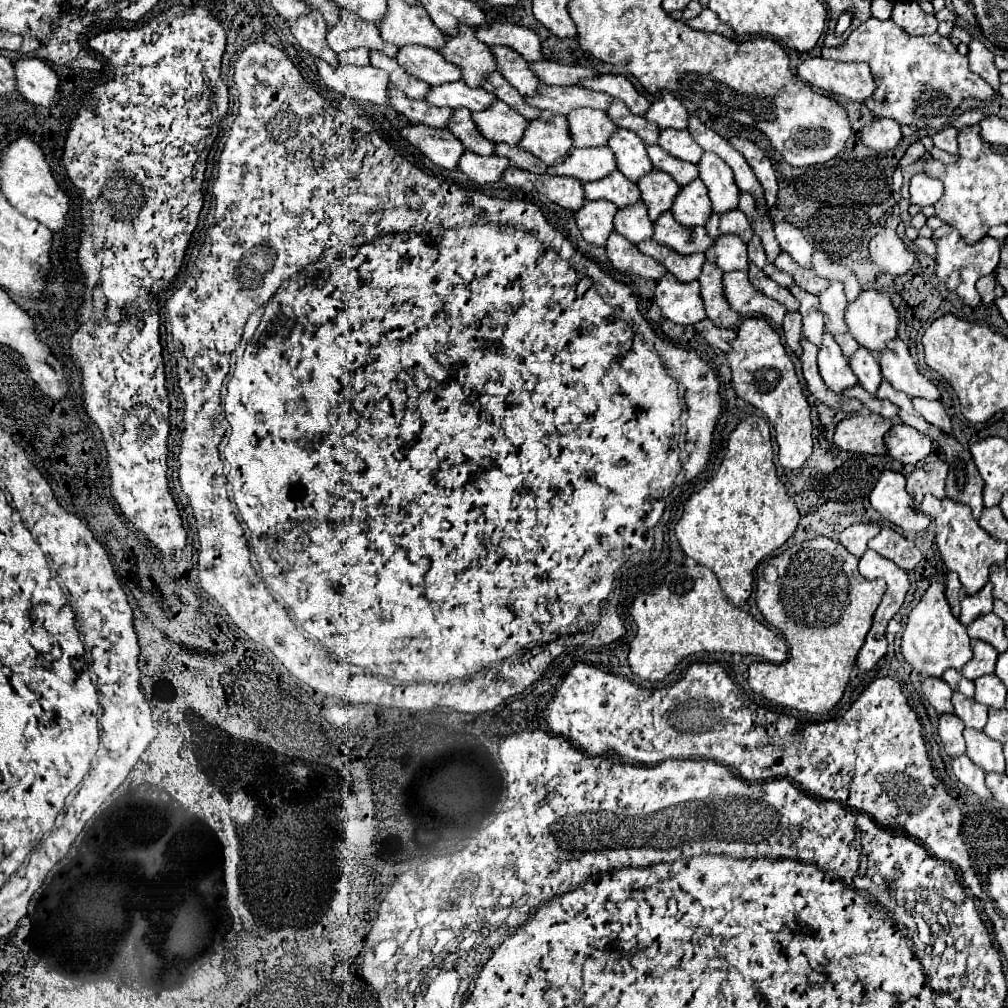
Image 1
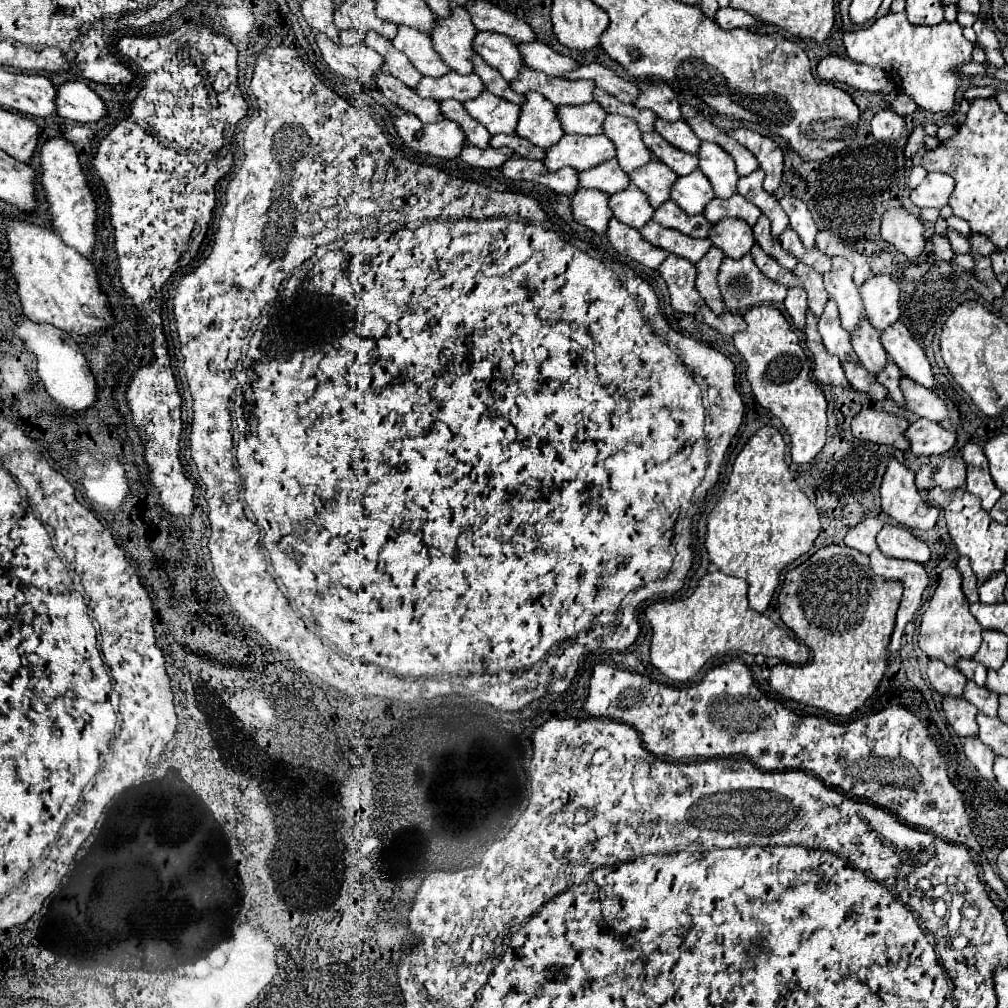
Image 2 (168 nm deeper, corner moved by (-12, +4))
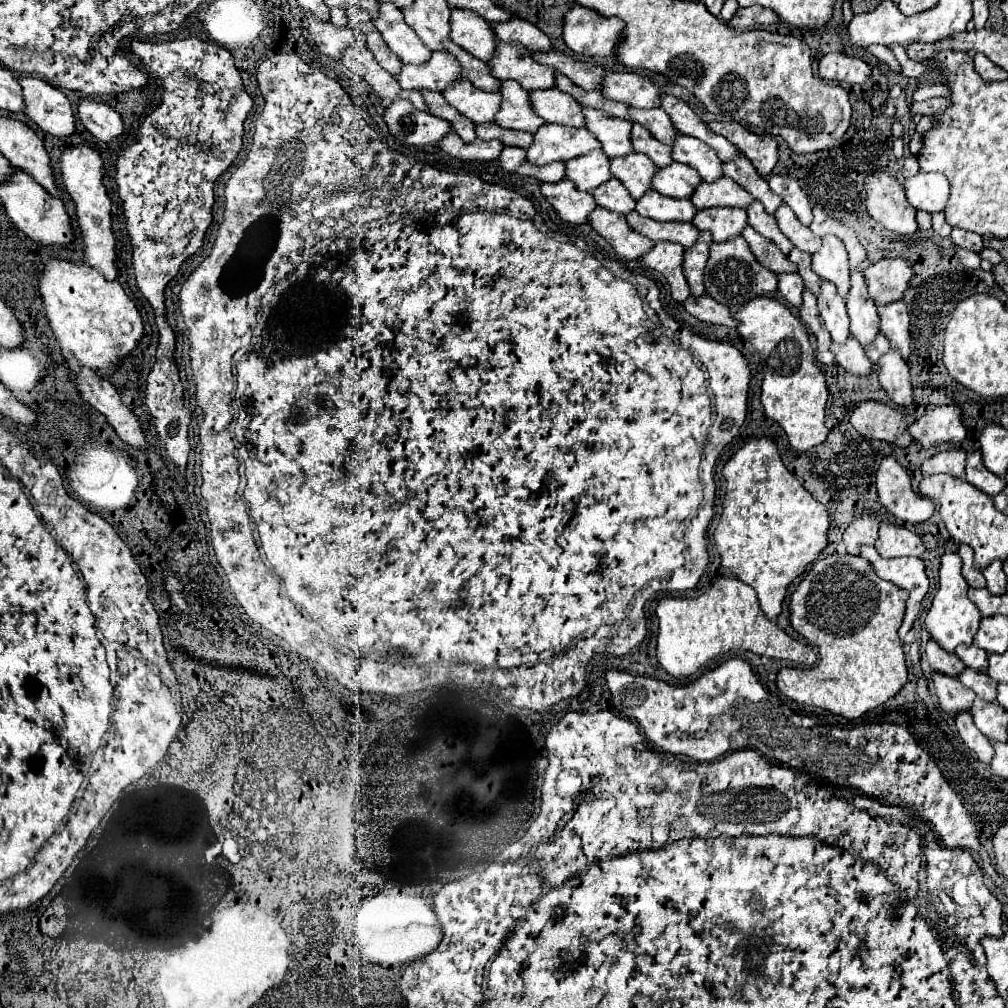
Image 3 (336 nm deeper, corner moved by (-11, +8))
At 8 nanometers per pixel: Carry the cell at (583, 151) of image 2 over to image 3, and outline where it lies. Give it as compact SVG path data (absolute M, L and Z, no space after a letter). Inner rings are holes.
M546 123L534 135L534 143L528 149L528 161L532 165L548 165L586 155L594 149L602 149L600 141L586 127L576 129Z

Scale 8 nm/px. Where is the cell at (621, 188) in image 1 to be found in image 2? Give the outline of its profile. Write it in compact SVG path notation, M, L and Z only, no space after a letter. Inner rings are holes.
M607 159L601 165L581 171L579 173L579 185L587 189L597 189L607 195L613 195L617 191L623 191L629 185L629 177L625 171L621 171L617 159Z

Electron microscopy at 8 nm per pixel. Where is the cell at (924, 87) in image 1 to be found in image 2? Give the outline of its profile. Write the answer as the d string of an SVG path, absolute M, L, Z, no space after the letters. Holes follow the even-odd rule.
M889 13L879 17L871 27L849 31L843 35L847 55L865 65L877 65L889 73L897 85L913 97L917 107L933 113L949 113L955 105L955 91L961 75L953 67L969 63L973 43L969 43L957 21L939 25L911 25L905 13Z

